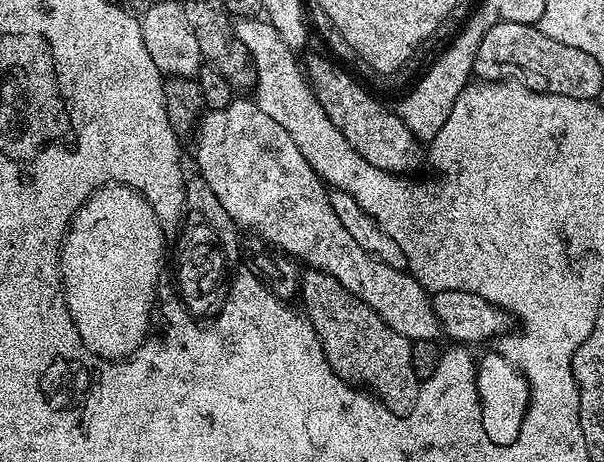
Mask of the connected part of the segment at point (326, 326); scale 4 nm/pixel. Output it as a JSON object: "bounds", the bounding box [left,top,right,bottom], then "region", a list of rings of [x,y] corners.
{"bounds":[299,268,419,415],"region":[[[306,268],[301,274],[301,287],[299,290],[300,308],[304,316],[313,324],[315,335],[321,344],[325,362],[344,381],[358,387],[364,387],[376,400],[380,401],[381,408],[386,409],[390,415],[408,415],[417,405],[417,390],[419,382],[415,375],[415,367],[411,367],[411,343],[399,331],[387,327],[383,319],[367,303],[363,303],[339,279],[327,275],[318,269]]]}

